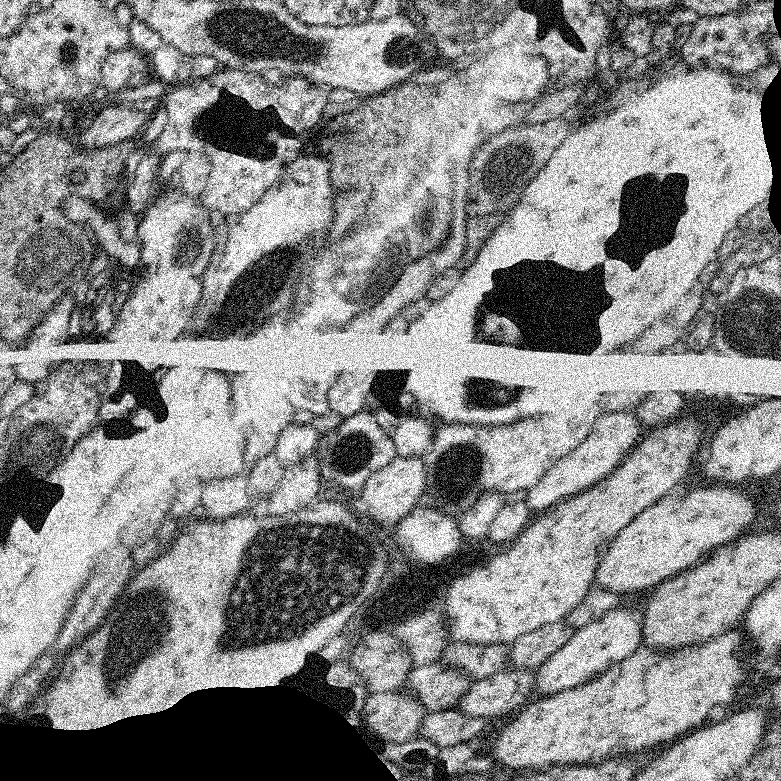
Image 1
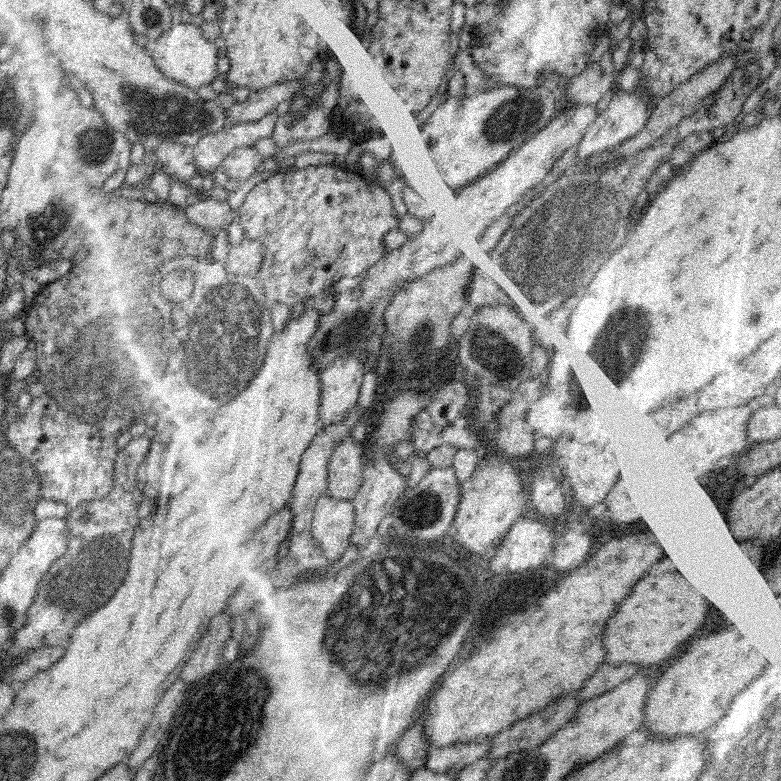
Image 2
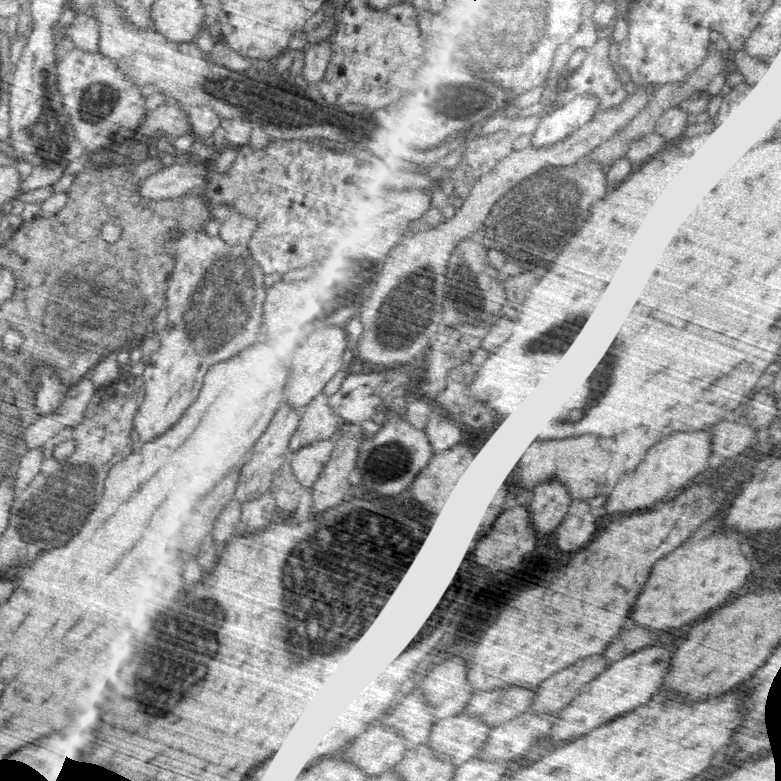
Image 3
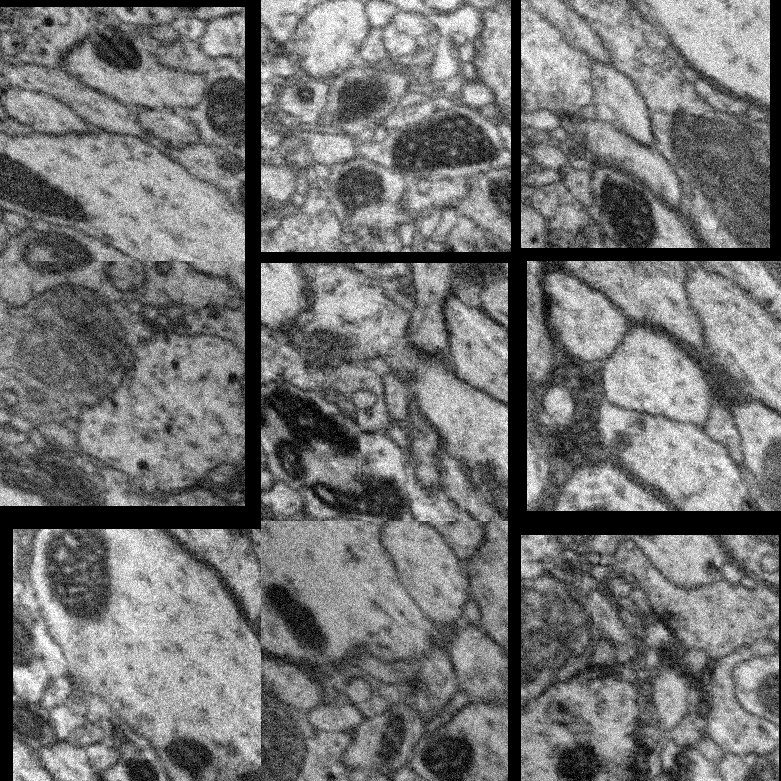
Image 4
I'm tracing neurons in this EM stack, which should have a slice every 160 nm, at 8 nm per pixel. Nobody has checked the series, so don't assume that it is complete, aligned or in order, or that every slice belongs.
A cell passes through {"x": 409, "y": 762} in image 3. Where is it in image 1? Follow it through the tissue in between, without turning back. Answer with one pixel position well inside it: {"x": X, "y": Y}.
{"x": 398, "y": 716}

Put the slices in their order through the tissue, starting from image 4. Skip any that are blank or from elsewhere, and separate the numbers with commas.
4, 2, 3, 1

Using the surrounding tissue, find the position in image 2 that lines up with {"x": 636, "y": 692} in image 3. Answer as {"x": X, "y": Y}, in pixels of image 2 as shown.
{"x": 644, "y": 707}

